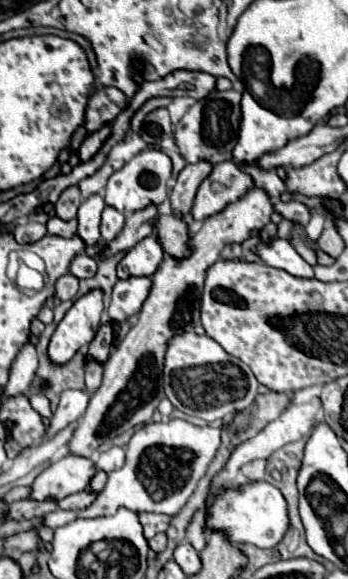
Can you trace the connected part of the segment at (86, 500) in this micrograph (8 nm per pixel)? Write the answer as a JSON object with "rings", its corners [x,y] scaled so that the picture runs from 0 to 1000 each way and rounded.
{"rings":[[[241,845],[218,855],[195,855],[195,858],[172,862],[167,876],[190,879],[190,883],[236,883],[241,876],[259,876],[270,869],[270,862],[276,862],[276,851],[259,845]]]}

